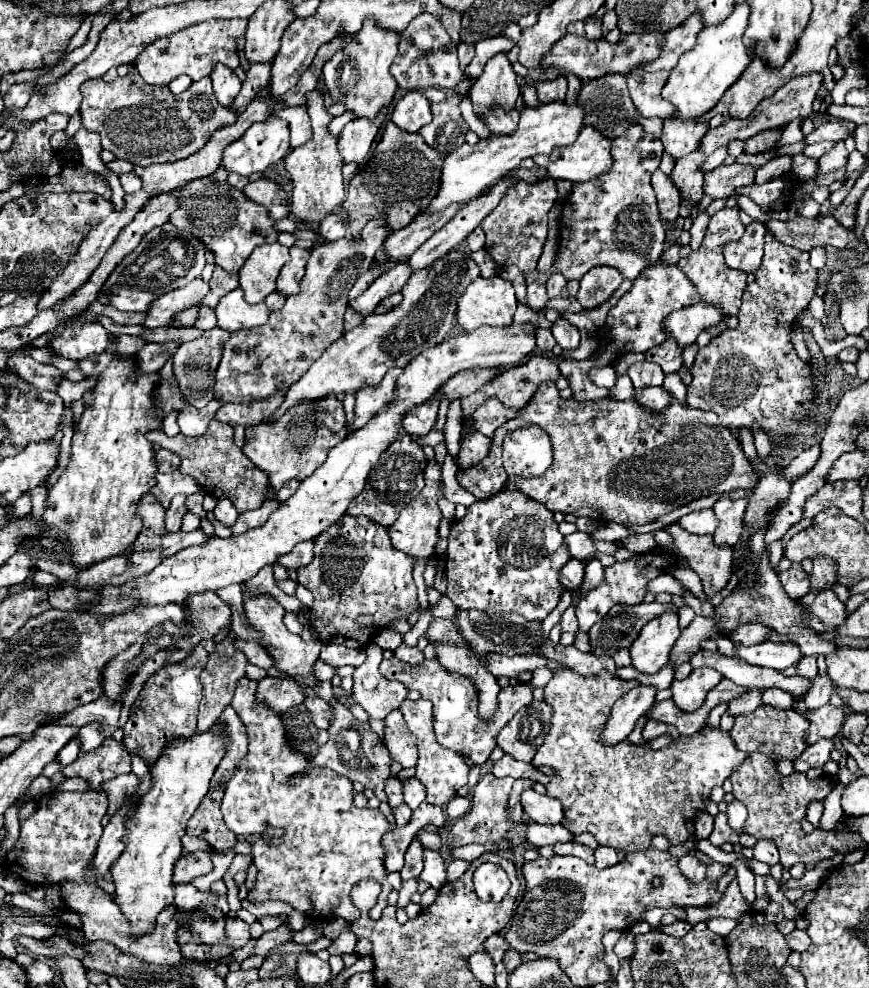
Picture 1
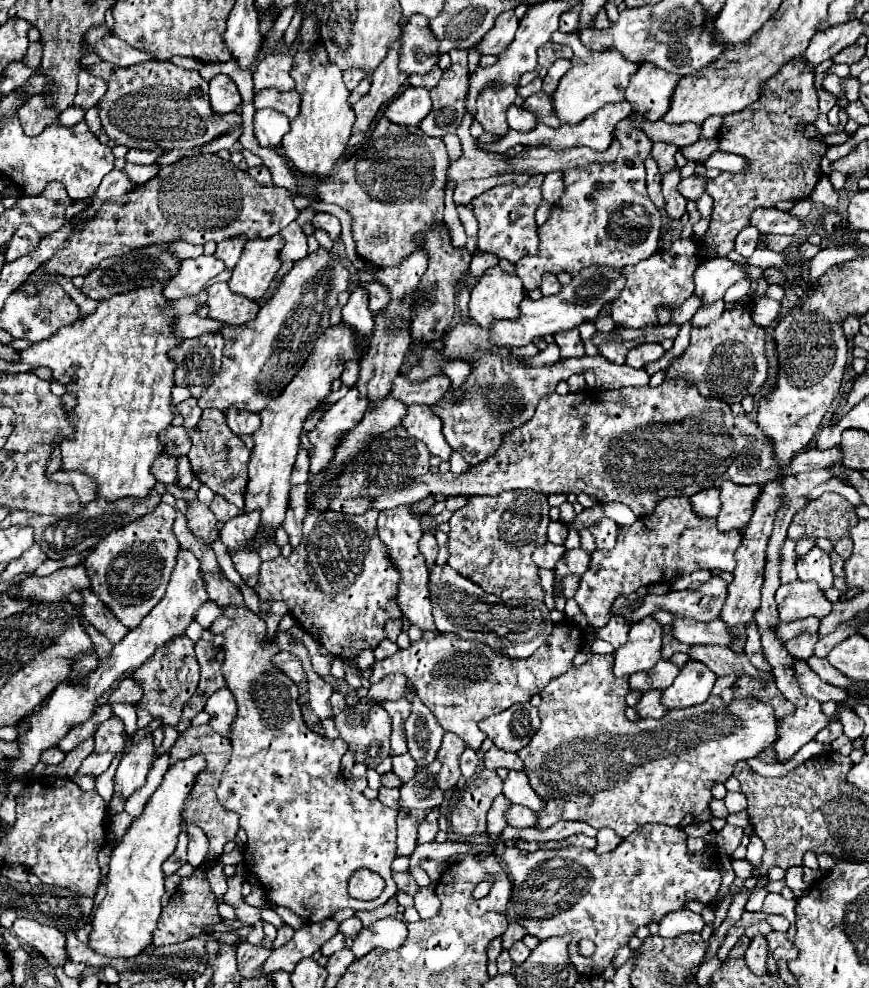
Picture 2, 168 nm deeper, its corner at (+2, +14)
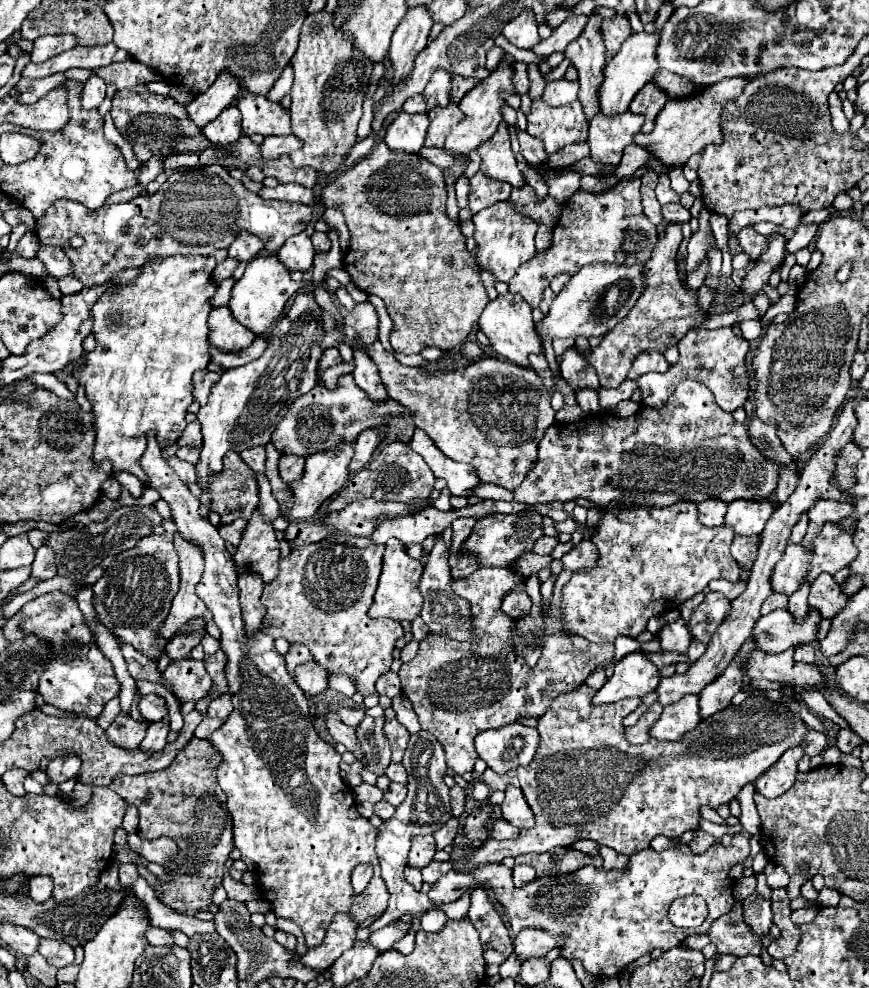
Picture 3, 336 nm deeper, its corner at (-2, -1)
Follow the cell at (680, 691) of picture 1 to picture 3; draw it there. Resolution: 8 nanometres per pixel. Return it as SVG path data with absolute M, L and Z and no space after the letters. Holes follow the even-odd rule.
M698 694L684 696L672 706L664 706L660 720L652 726L650 734L658 740L680 740L684 732L692 730L700 722Z

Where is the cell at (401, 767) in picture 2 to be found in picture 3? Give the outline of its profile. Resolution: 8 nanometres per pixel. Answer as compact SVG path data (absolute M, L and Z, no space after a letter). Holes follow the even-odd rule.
M390 764L388 768L386 768L386 776L392 780L392 782L398 782L398 784L406 784L408 782L408 774L406 774L406 770L404 770L404 766L402 764Z

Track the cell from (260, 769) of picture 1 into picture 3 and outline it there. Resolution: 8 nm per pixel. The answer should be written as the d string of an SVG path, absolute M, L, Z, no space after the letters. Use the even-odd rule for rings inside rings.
M152 432L148 434L148 448L140 458L140 466L148 474L148 486L156 488L162 500L168 502L180 536L198 546L204 556L204 572L202 580L196 586L196 592L204 600L206 608L214 616L216 626L220 628L220 646L228 658L224 674L234 704L232 716L228 716L228 720L216 732L210 734L208 742L224 758L224 762L218 766L216 776L220 788L228 798L226 804L234 822L234 846L242 852L244 858L256 864L256 880L262 888L262 896L270 904L270 910L278 918L288 918L296 922L304 932L308 948L314 948L324 940L334 914L350 914L352 920L364 922L368 918L382 916L388 910L390 894L380 876L380 864L374 852L378 828L374 828L368 822L368 818L360 816L354 794L340 776L342 756L316 734L308 712L308 700L304 692L300 692L292 676L286 672L284 656L276 652L274 638L264 634L262 630L258 630L252 636L246 634L240 612L240 592L236 584L238 574L232 554L226 550L226 544L220 538L216 526L212 526L210 520L200 514L200 500L192 496L188 486L164 462L160 446L156 444L156 440L152 440ZM358 864L370 864L374 868L370 884L360 894L354 892L350 880L350 874Z

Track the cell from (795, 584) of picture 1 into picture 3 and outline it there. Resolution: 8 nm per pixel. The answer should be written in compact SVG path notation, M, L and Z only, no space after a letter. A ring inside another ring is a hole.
M820 574L810 586L808 604L818 608L822 618L834 618L844 606L848 596L840 590L830 574Z

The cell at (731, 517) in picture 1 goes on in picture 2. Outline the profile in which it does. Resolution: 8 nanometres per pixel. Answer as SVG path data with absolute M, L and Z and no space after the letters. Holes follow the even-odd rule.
M724 481L724 485L720 485L722 509L718 513L718 529L744 529L748 517L752 517L752 505L756 503L756 493L760 493L760 489L762 485L736 485Z

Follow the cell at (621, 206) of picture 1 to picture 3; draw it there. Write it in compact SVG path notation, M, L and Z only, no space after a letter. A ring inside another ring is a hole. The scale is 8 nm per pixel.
M640 178L622 180L604 192L578 190L562 206L562 216L552 234L552 246L538 252L528 264L520 266L510 280L510 292L520 294L532 308L540 306L544 290L558 274L574 276L582 266L594 262L606 264L646 264L658 244L658 228L644 216L640 202Z

